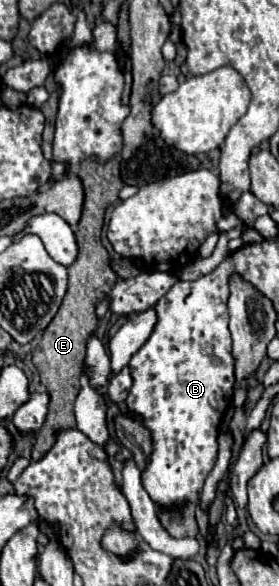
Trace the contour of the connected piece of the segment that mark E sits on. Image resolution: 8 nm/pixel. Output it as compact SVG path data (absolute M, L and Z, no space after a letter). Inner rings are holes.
M120 158L116 164L80 164L78 178L84 186L84 208L78 228L74 230L78 242L78 258L68 268L68 292L58 310L58 316L50 322L50 328L42 334L38 346L32 352L32 362L40 372L40 380L50 394L50 412L46 416L44 426L36 434L36 442L32 446L32 460L40 460L54 444L54 436L60 430L74 428L74 400L78 396L78 378L82 372L82 364L86 358L86 338L94 332L98 318L96 306L106 298L106 294L116 284L116 272L110 266L108 250L102 244L102 226L106 208L118 202L118 192L122 188L120 178Z

